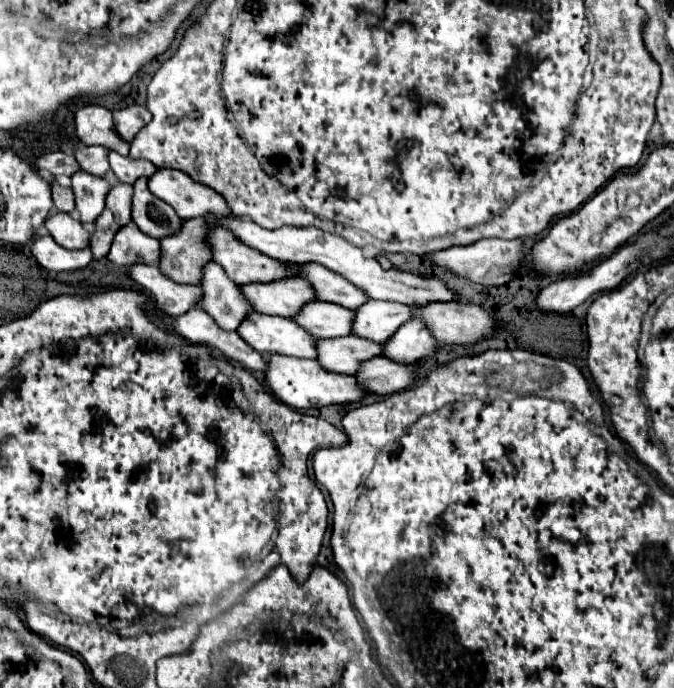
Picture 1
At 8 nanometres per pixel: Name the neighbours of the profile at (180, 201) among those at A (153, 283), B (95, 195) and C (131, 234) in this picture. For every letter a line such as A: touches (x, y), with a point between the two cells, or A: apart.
A: apart
B: apart
C: apart

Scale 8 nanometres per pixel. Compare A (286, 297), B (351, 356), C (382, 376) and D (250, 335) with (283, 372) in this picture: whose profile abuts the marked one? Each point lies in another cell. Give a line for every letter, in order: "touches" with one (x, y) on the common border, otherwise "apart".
A: apart
B: touches (331, 371)
C: touches (358, 385)
D: touches (289, 355)

